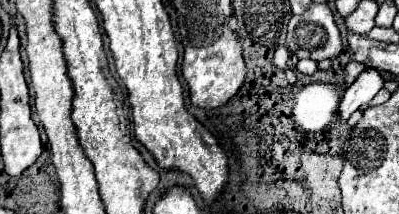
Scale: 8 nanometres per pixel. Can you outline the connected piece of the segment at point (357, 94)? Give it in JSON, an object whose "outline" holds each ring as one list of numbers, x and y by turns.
{"outline":[[365,64,365,70,357,76,357,80,347,88,341,106,339,106,339,114,341,118,349,118,353,112,357,112,363,104,367,104,383,86,383,76,379,70,375,70,373,66]]}

